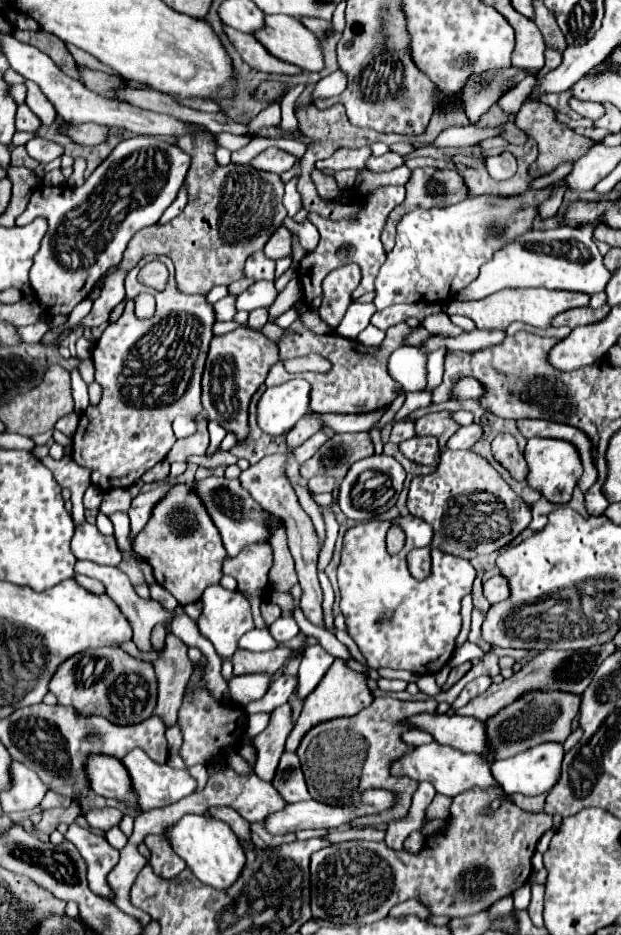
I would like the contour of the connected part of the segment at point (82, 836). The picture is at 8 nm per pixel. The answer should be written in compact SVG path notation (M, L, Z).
M70 824L66 832L66 840L70 840L82 854L88 864L88 884L90 890L98 896L112 900L112 890L106 882L106 874L118 864L120 852L108 844L104 836L98 836L78 824Z

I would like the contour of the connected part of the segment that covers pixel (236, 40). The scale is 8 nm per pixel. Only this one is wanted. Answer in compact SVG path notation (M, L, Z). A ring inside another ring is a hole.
M224 26L224 30L226 30L230 42L236 46L236 50L240 52L240 56L244 58L244 62L248 66L252 66L254 70L268 72L268 74L286 74L286 76L302 72L298 66L286 64L286 62L278 60L278 58L272 58L272 54L252 34L236 32L236 30L228 28L228 26Z

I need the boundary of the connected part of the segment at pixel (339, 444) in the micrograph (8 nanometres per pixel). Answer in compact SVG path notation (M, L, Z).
M368 432L356 434L334 434L326 440L320 450L300 466L300 476L310 480L312 476L334 476L336 480L344 478L344 472L366 456L374 454L374 444Z

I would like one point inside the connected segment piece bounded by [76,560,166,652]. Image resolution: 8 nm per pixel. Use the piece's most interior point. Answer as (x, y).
(143, 614)

